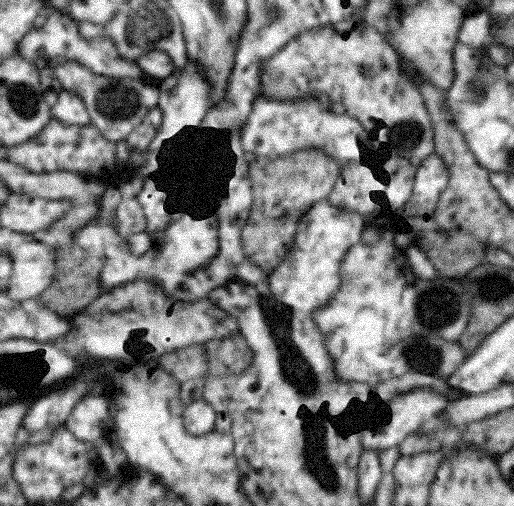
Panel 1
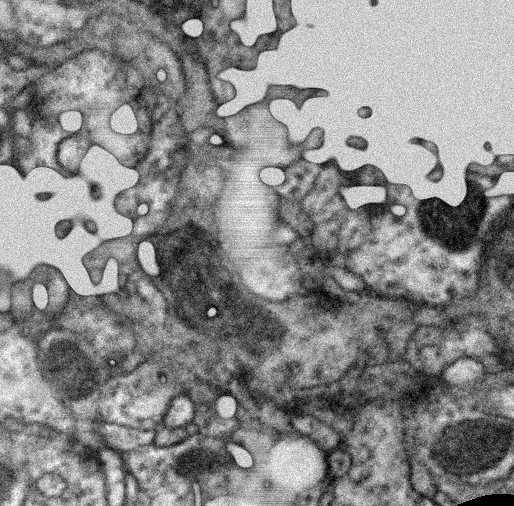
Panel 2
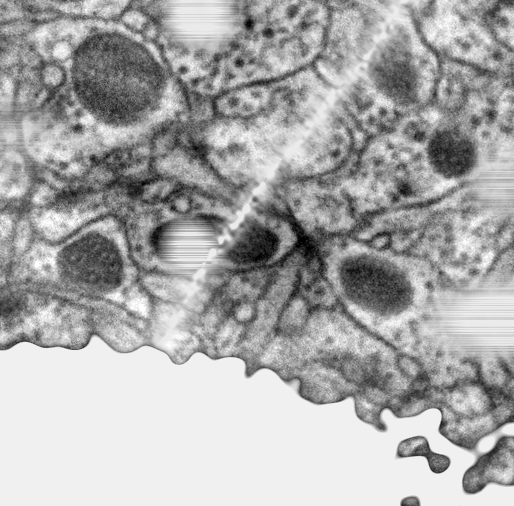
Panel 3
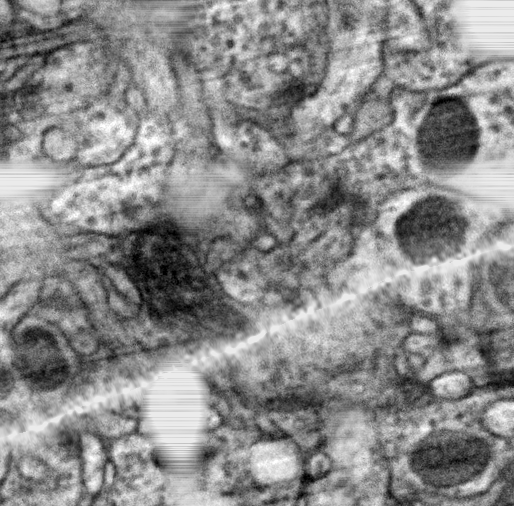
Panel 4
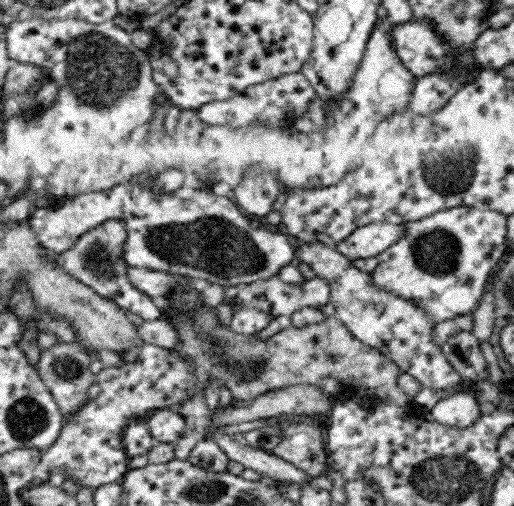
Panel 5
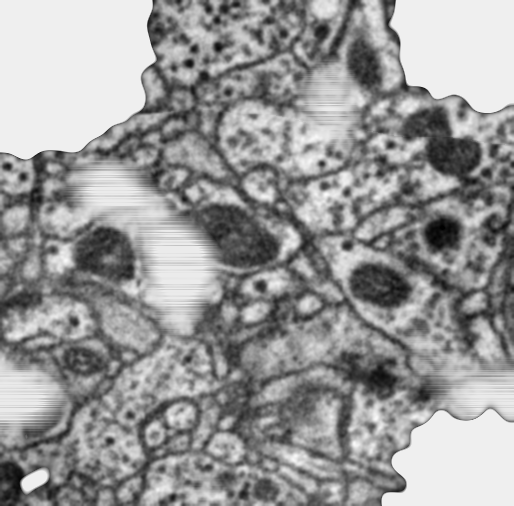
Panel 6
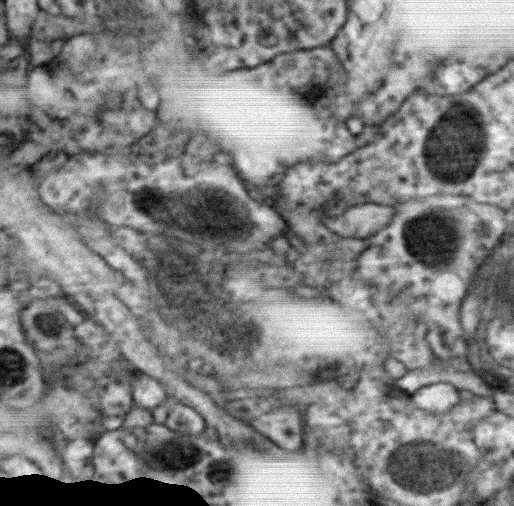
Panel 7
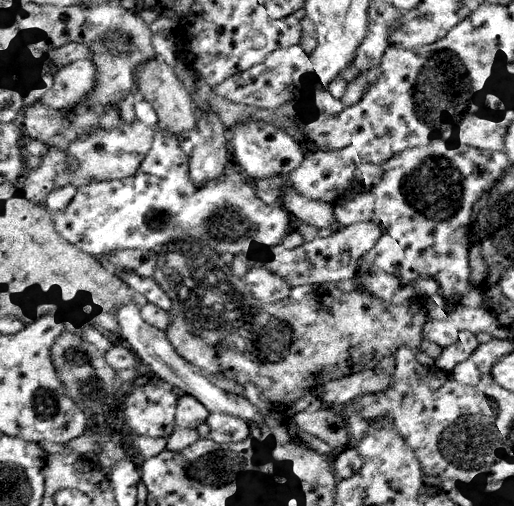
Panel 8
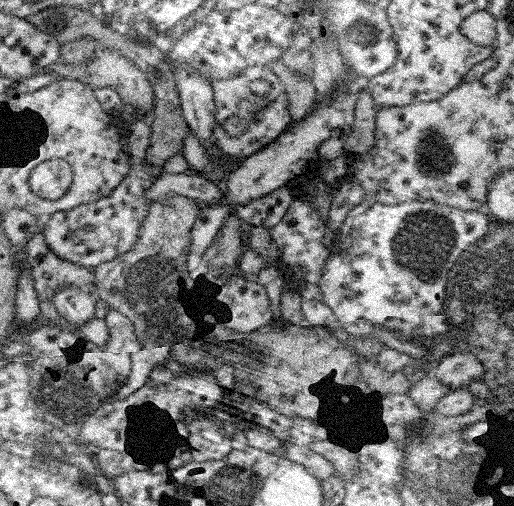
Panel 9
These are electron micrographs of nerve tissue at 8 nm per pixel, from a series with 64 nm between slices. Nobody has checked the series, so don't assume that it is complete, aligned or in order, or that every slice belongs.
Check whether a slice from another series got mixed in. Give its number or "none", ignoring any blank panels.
1

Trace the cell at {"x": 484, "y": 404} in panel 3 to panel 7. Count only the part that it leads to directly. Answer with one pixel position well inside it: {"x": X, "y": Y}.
{"x": 438, "y": 398}

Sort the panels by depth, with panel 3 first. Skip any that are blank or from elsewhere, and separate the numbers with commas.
3, 6, 5, 7, 8, 4, 2, 9

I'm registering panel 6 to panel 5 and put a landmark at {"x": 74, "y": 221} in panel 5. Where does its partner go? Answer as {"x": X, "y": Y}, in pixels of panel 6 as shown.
{"x": 82, "y": 215}

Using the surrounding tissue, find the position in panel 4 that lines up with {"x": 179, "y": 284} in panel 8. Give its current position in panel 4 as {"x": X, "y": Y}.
{"x": 150, "y": 275}

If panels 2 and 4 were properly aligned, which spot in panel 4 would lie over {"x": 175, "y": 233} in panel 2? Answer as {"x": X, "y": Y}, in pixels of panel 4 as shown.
{"x": 154, "y": 230}

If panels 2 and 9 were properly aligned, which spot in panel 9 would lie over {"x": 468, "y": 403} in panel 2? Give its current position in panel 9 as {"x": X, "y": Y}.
{"x": 463, "y": 436}

